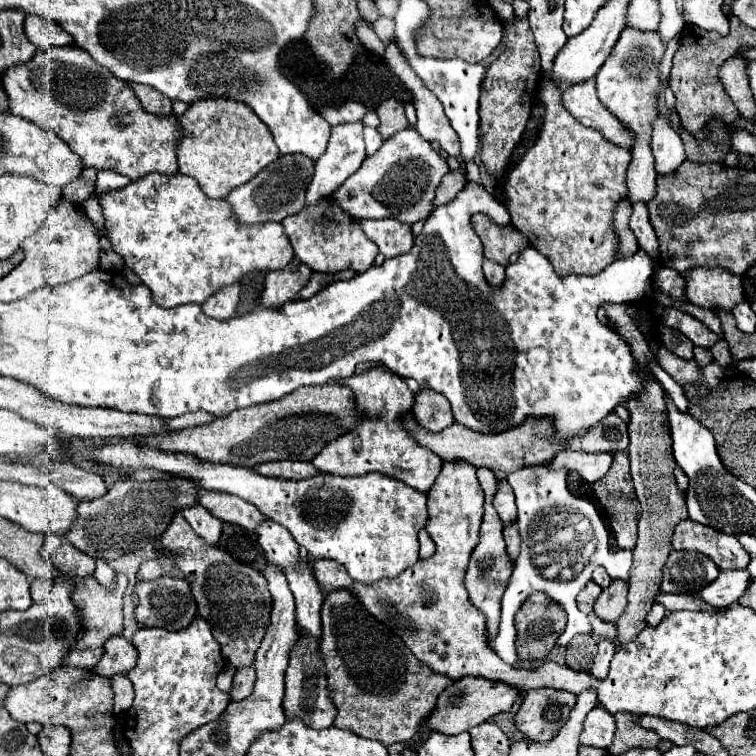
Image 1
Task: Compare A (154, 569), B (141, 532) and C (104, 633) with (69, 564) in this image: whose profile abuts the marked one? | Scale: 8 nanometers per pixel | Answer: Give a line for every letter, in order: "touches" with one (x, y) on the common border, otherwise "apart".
A: apart
B: touches (77, 548)
C: touches (84, 577)

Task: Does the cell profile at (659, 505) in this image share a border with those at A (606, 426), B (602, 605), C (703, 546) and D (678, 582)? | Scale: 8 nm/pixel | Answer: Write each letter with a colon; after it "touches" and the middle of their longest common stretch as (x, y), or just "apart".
A: touches (628, 437)
B: touches (627, 602)
C: touches (673, 532)
D: touches (662, 570)

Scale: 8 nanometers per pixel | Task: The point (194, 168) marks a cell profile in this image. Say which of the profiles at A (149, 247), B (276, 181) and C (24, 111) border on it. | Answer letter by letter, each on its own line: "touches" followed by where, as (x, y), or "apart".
A: touches (200, 186)
B: touches (252, 177)
C: touches (179, 143)

